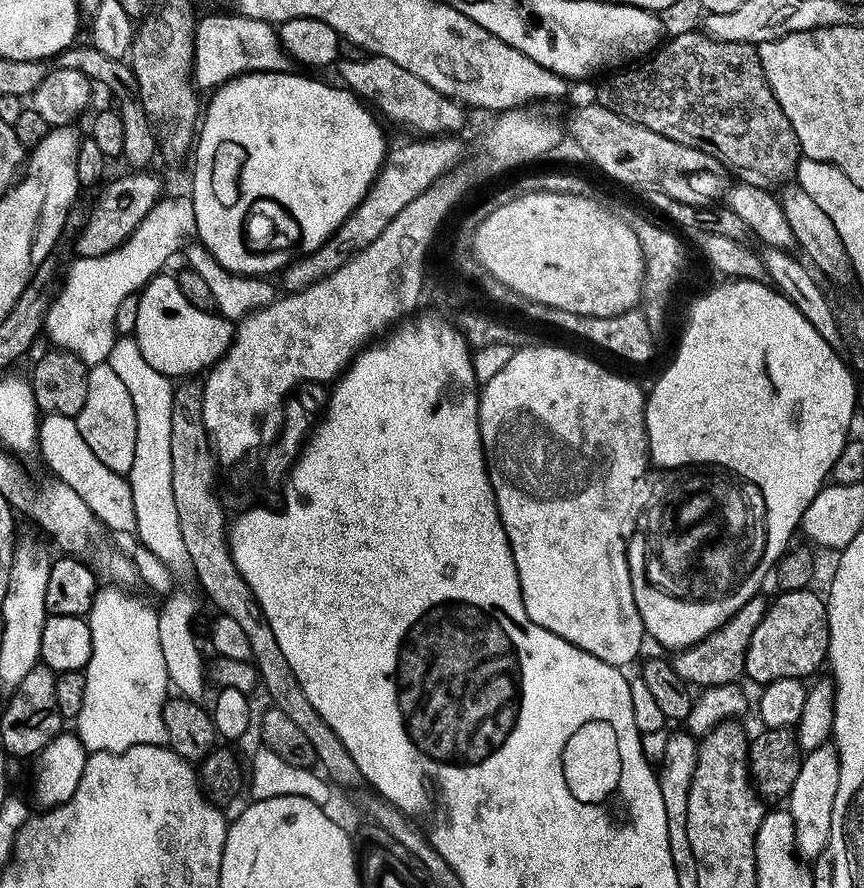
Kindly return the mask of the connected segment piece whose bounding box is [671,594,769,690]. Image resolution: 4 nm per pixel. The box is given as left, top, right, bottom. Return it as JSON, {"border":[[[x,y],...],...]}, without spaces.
{"border":[[[763,595],[749,598],[722,627],[714,630],[702,642],[677,651],[676,660],[671,661],[674,671],[682,677],[685,684],[697,684],[697,689],[700,690],[737,683],[744,676],[744,659],[750,638],[754,638],[754,630],[768,606],[769,601]]]}

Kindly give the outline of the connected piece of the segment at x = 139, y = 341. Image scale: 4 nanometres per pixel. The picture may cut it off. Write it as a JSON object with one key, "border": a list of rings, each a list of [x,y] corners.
{"border":[[[157,274],[139,293],[138,322],[134,339],[142,358],[169,378],[188,378],[191,372],[203,373],[232,345],[234,324],[212,312],[198,310],[178,286],[175,275]]]}

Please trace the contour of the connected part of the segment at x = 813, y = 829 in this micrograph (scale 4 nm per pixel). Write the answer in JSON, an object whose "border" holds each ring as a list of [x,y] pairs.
{"border":[[[835,747],[816,748],[801,759],[792,792],[787,796],[786,810],[792,815],[794,822],[796,850],[805,861],[815,861],[824,855],[824,849],[828,847],[832,825],[832,803],[834,794],[838,794],[839,769],[840,757],[837,756]]]}

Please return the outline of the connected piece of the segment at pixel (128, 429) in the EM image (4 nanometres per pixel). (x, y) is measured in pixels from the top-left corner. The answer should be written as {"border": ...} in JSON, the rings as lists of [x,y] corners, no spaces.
{"border":[[[106,362],[88,368],[86,402],[82,402],[82,410],[74,419],[82,438],[86,438],[86,446],[94,450],[98,462],[102,462],[102,466],[111,472],[128,473],[133,465],[136,441],[134,402],[130,402],[130,394],[122,378],[118,378],[118,374],[114,374]]]}

